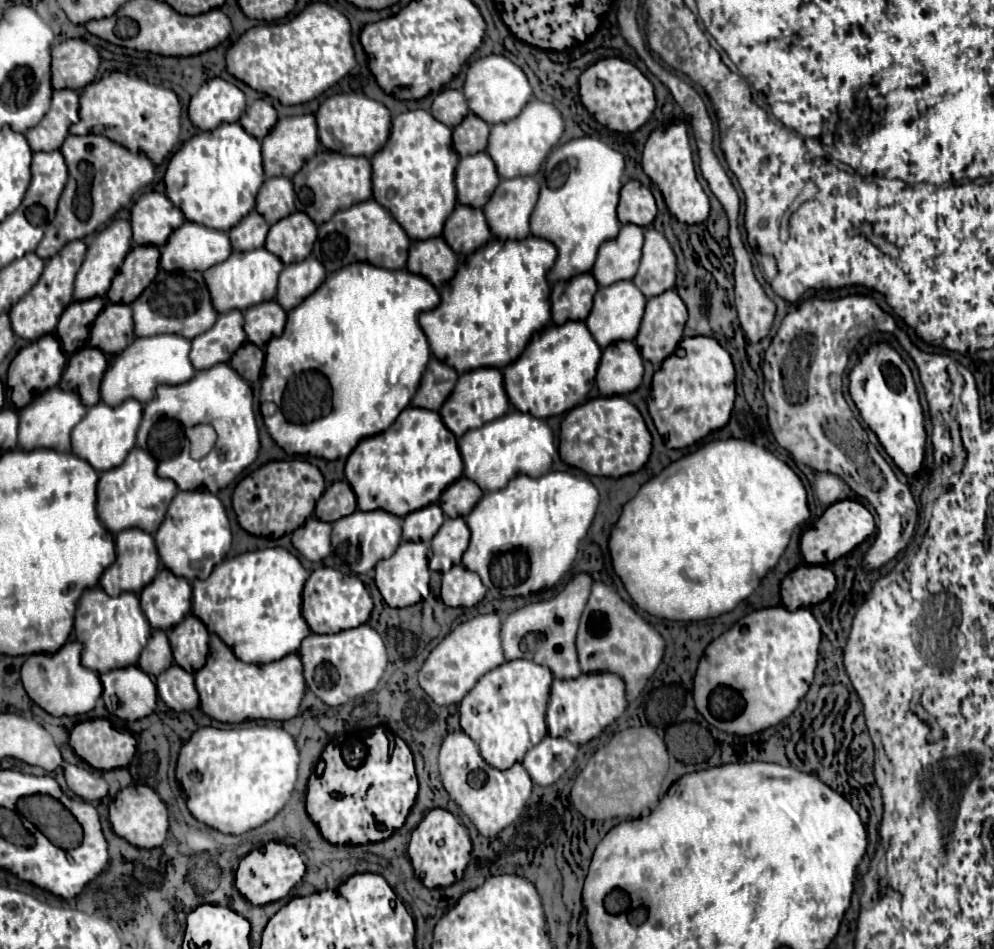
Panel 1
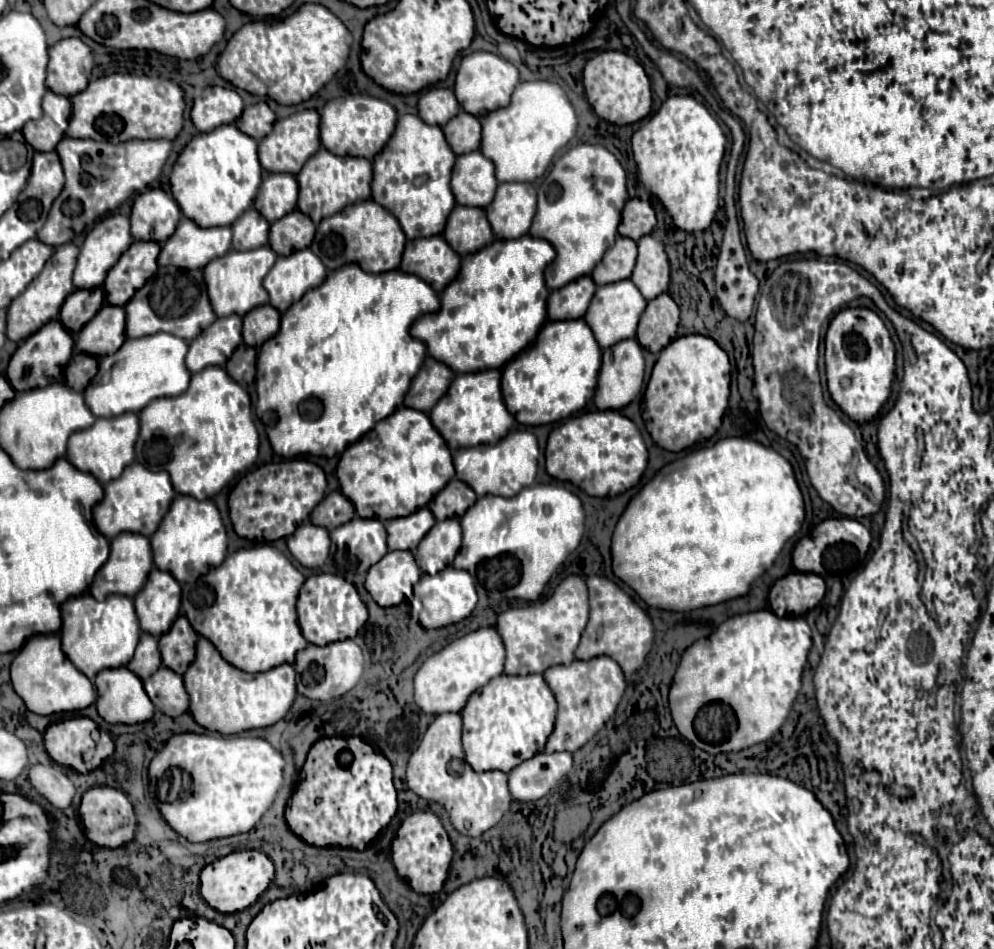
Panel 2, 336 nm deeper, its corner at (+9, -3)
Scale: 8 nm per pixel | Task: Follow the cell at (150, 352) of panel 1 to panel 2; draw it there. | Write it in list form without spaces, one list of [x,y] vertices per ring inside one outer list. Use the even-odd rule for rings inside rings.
[[[165,332],[125,340],[119,352],[99,360],[99,376],[95,376],[87,386],[87,392],[83,392],[89,410],[97,418],[119,416],[123,412],[139,412],[155,398],[183,394],[191,380],[191,372],[187,372],[185,366],[185,354],[187,342]]]

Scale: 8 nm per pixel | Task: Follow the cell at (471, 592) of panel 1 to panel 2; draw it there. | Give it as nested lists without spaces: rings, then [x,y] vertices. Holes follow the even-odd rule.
[[[449,566],[434,576],[429,574],[421,576],[415,584],[411,612],[415,618],[419,618],[419,624],[423,628],[441,628],[441,626],[467,618],[473,612],[475,604],[477,604],[477,592],[475,592],[471,574],[467,570],[457,570],[457,568]]]

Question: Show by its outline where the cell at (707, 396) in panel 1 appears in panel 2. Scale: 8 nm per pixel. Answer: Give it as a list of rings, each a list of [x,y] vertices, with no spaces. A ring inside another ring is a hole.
[[[681,336],[663,348],[647,384],[643,406],[643,420],[655,444],[671,452],[681,452],[709,440],[721,426],[727,408],[729,374],[729,356],[709,336]]]

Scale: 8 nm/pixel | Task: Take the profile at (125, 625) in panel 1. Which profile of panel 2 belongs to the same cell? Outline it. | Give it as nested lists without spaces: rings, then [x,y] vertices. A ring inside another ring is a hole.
[[[83,594],[63,604],[61,618],[63,626],[59,634],[63,642],[63,652],[89,680],[93,680],[95,674],[105,668],[121,668],[129,664],[141,636],[139,618],[131,598],[115,594],[99,602],[91,594]]]

